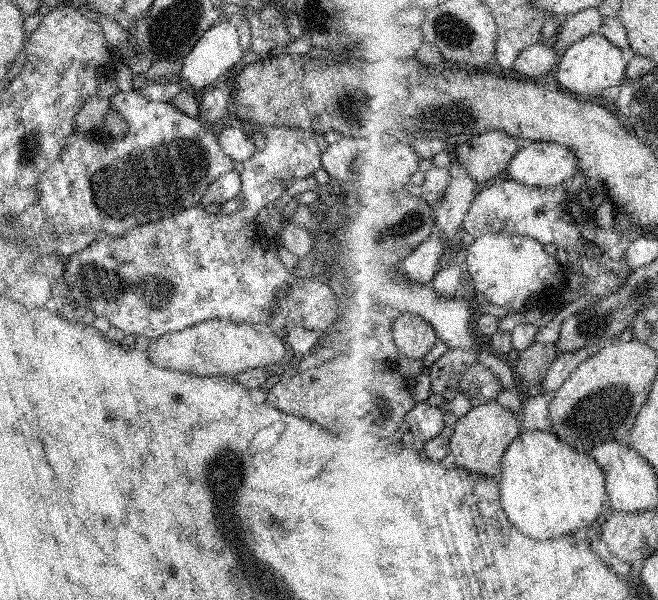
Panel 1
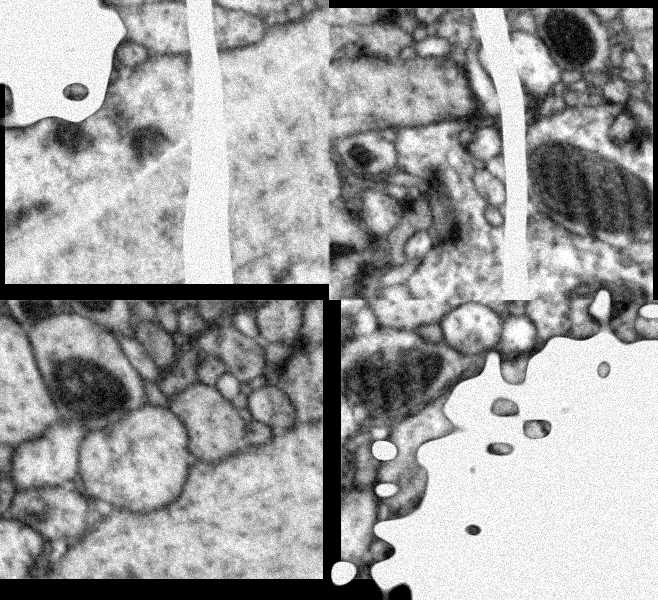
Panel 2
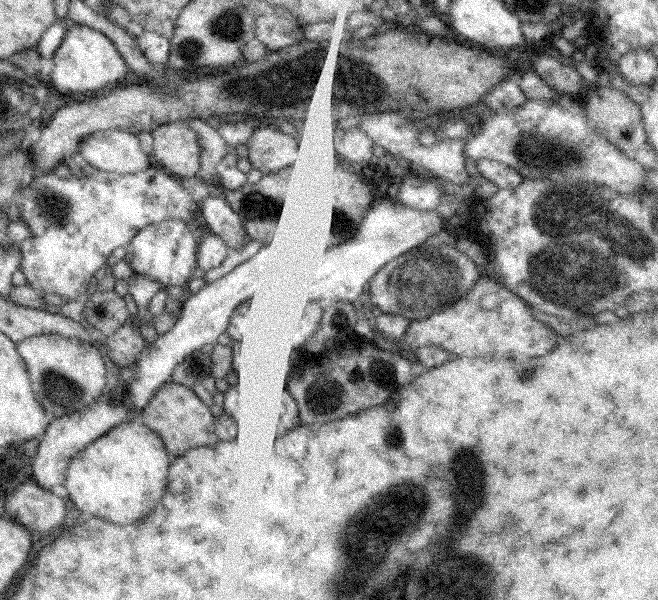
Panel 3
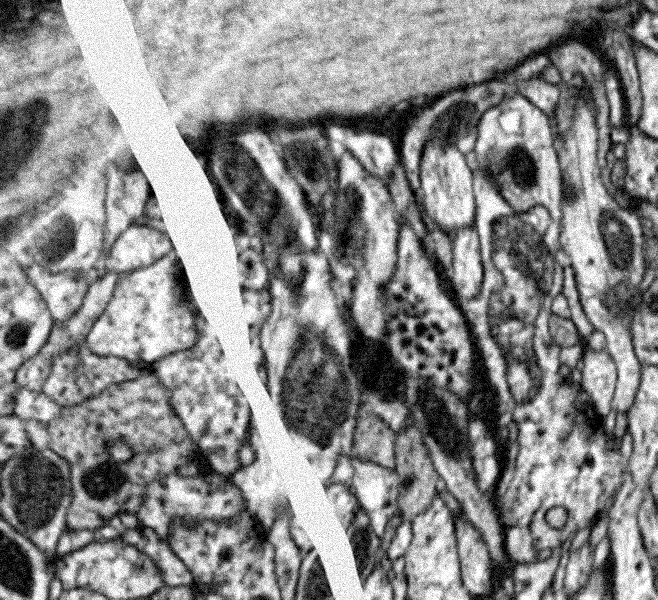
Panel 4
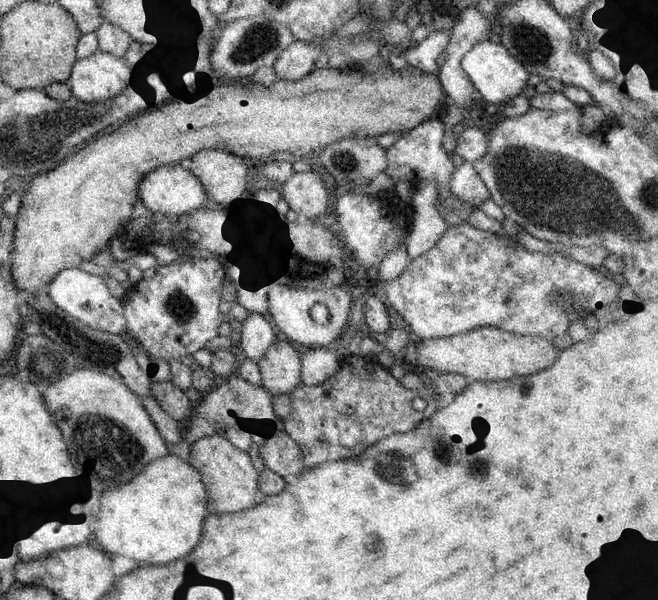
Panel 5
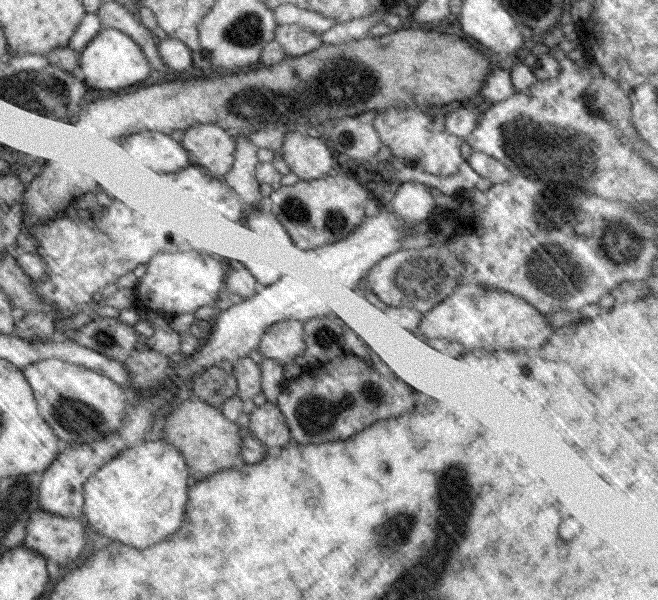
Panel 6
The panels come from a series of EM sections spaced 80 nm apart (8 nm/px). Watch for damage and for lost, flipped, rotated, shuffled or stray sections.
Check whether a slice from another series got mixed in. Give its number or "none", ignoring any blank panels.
4

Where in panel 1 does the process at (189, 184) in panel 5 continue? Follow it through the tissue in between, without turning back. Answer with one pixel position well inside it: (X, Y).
(542, 164)

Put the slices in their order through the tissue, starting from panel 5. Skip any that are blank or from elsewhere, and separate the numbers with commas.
5, 2, 1, 6, 3

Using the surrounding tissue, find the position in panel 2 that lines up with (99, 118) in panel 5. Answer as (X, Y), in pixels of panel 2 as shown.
(466, 362)

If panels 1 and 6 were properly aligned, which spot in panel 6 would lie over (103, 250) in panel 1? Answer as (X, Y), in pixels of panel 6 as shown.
(604, 220)

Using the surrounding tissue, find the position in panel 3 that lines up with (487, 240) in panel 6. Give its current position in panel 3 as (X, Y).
(492, 244)

